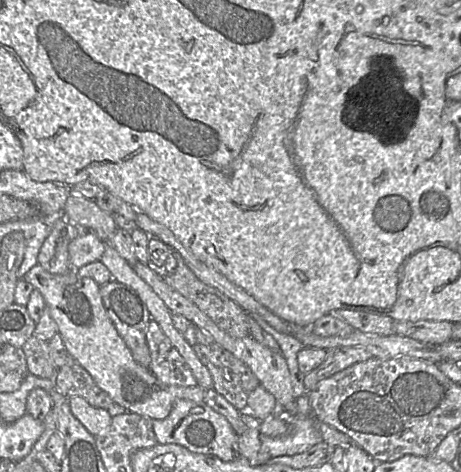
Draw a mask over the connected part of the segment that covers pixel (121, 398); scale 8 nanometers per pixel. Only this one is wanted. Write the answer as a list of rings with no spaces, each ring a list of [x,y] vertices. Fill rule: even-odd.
[[[35,265],[22,278],[40,291],[45,299],[46,306],[57,324],[68,354],[73,357],[92,376],[95,383],[118,405],[124,407],[126,413],[137,413],[149,417],[152,420],[163,420],[169,416],[174,403],[179,399],[187,399],[194,402],[203,402],[206,389],[199,385],[193,387],[179,387],[165,385],[160,382],[149,368],[138,364],[119,335],[114,323],[108,316],[104,307],[100,286],[90,277],[80,277],[78,269],[72,269],[64,275],[55,275],[46,271],[42,266]]]

